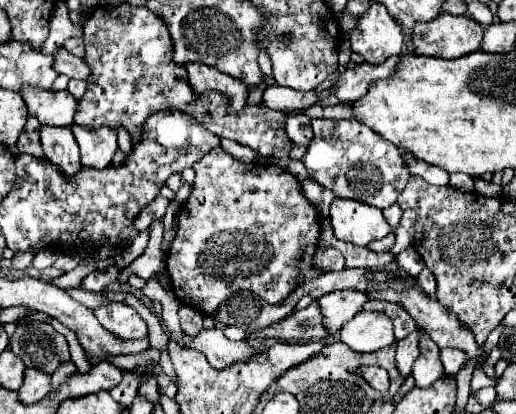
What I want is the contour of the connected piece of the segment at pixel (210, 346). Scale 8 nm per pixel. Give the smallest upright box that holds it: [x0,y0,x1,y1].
[183,329,255,369]

